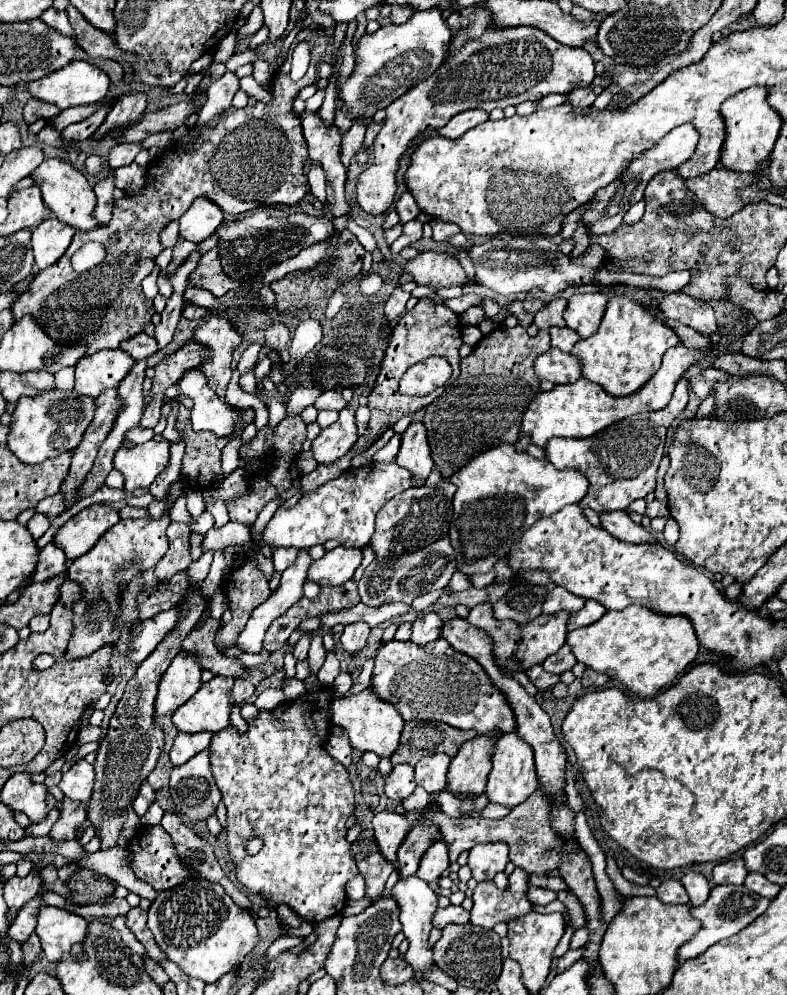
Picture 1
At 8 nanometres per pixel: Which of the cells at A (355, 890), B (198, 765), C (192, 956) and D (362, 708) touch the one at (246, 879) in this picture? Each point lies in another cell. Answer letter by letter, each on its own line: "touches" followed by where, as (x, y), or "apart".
A: touches (346, 886)
B: touches (213, 775)
C: apart
D: touches (331, 711)

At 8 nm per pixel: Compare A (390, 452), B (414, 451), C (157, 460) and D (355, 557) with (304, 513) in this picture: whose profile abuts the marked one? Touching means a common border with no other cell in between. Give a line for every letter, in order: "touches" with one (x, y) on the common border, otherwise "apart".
A: touches (383, 462)
B: touches (407, 470)
C: apart
D: touches (352, 546)

